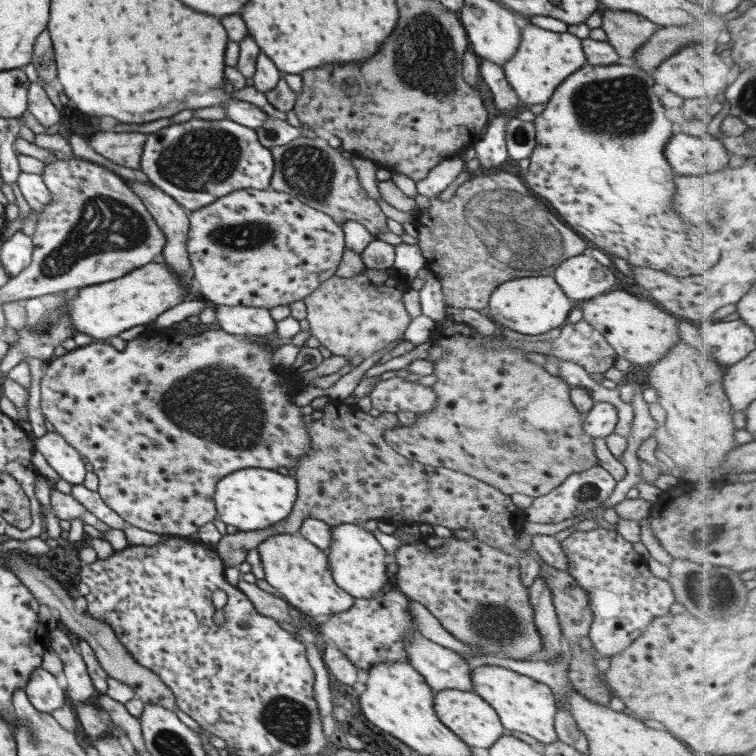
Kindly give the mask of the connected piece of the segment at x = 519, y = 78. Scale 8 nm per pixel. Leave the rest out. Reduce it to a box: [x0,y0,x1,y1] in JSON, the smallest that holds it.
[502,23,585,106]

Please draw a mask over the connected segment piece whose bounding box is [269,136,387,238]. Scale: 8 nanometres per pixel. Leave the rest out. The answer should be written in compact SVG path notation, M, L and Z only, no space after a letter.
M297 137L287 144L270 148L273 159L272 175L269 188L277 192L286 192L309 205L324 212L341 226L346 220L354 220L363 225L373 236L386 230L386 216L378 204L360 185L358 172L343 156L339 149L329 147L326 137Z

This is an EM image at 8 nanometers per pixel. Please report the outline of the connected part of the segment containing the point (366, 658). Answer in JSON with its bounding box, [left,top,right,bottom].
[317,590,416,671]

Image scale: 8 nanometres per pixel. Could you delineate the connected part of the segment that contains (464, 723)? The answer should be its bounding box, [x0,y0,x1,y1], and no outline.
[433,690,505,748]

